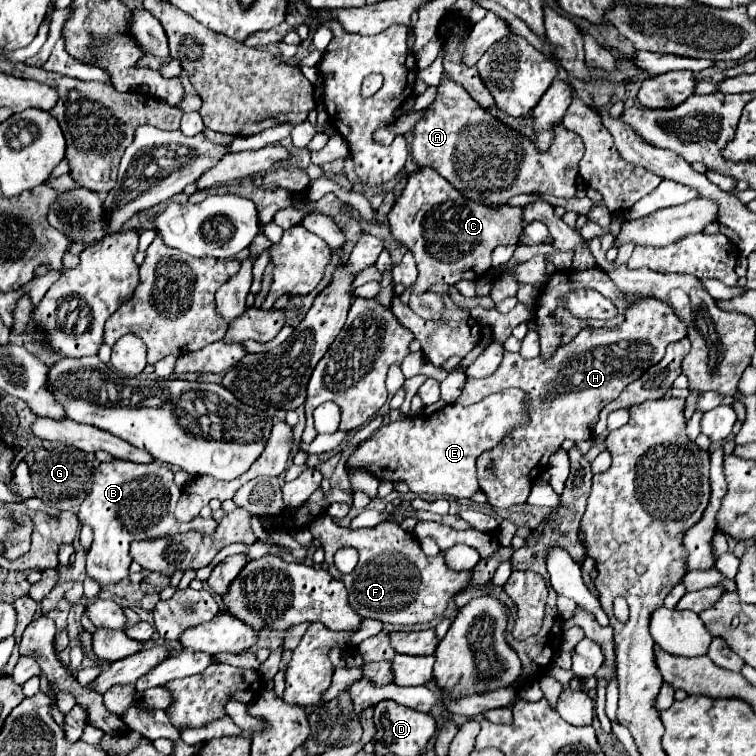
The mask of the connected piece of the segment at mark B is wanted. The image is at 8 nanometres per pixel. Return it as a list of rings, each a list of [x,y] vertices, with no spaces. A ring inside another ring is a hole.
[[[126,460],[102,462],[94,474],[92,490],[82,502],[80,522],[90,524],[94,542],[86,554],[86,574],[92,576],[102,588],[116,584],[128,576],[132,562],[130,544],[144,538],[172,536],[188,530],[212,534],[216,522],[212,518],[194,518],[194,522],[178,522],[174,516],[180,490],[174,484],[174,472],[162,464],[136,464]]]

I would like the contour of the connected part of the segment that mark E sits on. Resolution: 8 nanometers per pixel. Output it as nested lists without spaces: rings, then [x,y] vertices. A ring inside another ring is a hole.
[[[508,388],[470,406],[448,404],[430,416],[402,418],[384,424],[372,434],[372,438],[356,448],[346,462],[346,468],[362,468],[386,482],[404,480],[414,494],[448,494],[468,500],[480,490],[476,458],[482,452],[492,450],[512,428],[528,422],[528,416],[524,414],[524,398],[526,394],[522,390]]]

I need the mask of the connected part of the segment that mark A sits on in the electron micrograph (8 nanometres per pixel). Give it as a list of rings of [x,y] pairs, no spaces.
[[[450,78],[440,80],[436,100],[416,122],[412,134],[412,162],[418,168],[434,168],[466,198],[490,206],[504,206],[508,198],[532,190],[566,200],[576,194],[578,162],[584,156],[584,142],[578,134],[558,126],[550,150],[538,154],[532,140],[482,110],[470,94]]]

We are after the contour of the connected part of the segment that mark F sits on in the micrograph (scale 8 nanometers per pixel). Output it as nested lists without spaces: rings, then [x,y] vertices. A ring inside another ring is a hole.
[[[328,514],[316,518],[310,526],[314,538],[322,542],[328,572],[342,580],[348,588],[350,606],[362,616],[390,624],[422,624],[436,616],[442,616],[448,600],[470,582],[470,572],[454,572],[444,564],[444,556],[430,558],[422,552],[418,538],[412,532],[402,530],[398,524],[384,522],[376,528],[340,528]],[[342,546],[358,550],[360,560],[350,574],[342,574],[334,566],[334,554]]]

